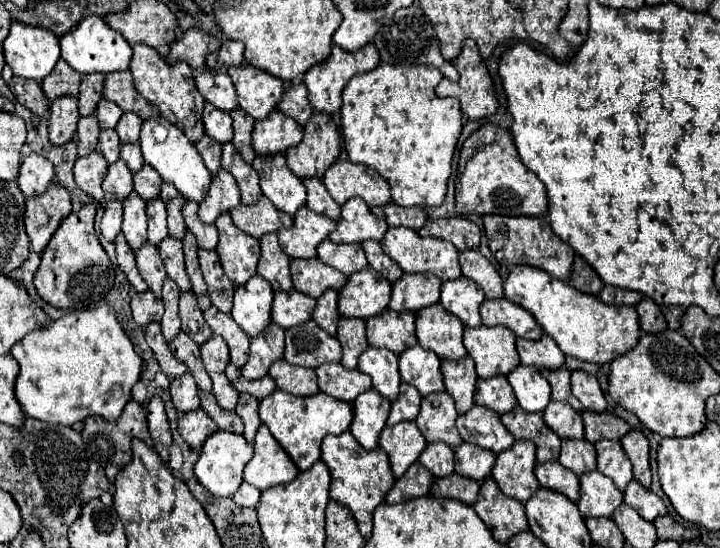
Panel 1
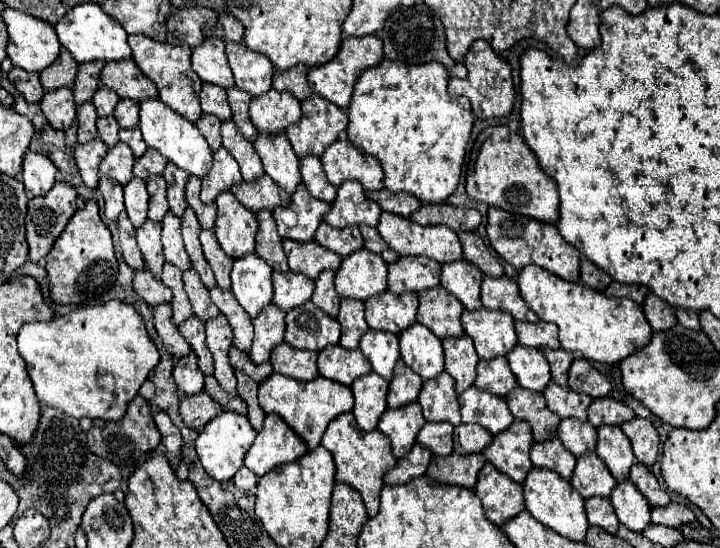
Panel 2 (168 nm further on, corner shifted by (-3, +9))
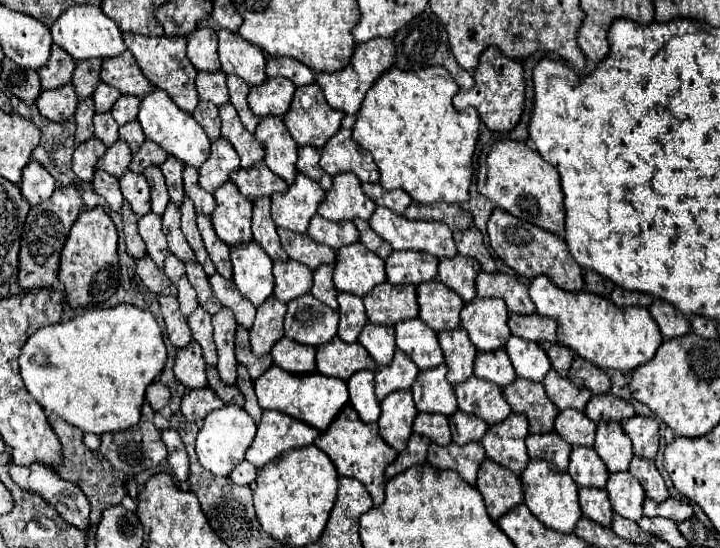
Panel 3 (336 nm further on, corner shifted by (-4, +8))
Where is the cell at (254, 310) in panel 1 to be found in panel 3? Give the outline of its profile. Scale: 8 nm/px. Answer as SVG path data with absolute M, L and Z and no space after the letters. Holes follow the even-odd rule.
M255 243L237 245L231 249L233 281L243 297L259 307L273 295L273 273L269 255Z

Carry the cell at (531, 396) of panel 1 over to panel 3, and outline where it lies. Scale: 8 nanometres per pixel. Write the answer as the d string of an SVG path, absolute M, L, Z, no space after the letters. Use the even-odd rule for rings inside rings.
M511 337L505 345L505 351L513 363L517 377L521 379L541 383L551 369L547 353L543 353L543 349L533 341Z

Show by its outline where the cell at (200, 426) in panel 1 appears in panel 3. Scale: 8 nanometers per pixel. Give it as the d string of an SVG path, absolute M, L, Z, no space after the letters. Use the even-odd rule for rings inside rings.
M203 387L203 389L191 389L191 391L187 391L185 395L183 395L183 401L181 401L181 413L183 413L183 417L187 419L187 421L193 421L193 423L197 423L197 425L201 425L203 423L203 419L211 413L211 411L215 411L215 409L219 409L219 407L223 407L225 403L213 393L213 389L209 389L209 387Z

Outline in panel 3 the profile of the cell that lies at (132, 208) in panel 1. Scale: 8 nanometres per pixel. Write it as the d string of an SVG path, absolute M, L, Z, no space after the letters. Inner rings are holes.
M129 171L119 179L119 183L125 201L129 201L137 217L143 217L147 211L151 211L151 189L143 175Z

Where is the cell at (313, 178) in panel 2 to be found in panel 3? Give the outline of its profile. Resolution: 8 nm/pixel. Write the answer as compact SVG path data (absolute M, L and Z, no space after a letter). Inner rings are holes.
M311 145L307 147L299 147L299 159L297 159L297 169L307 175L309 179L317 181L321 185L323 191L329 191L331 185L333 185L333 179L331 175L327 175L321 167L319 167L319 151Z

